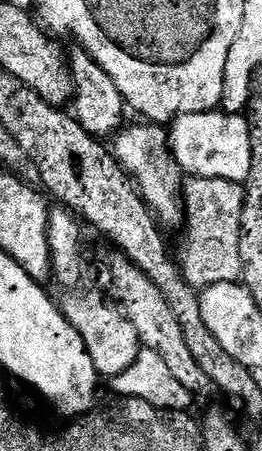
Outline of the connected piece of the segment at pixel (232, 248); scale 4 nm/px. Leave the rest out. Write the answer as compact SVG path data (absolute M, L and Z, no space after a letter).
M193 178L182 192L182 207L186 212L186 223L188 219L188 235L192 238L192 247L178 255L178 266L184 272L184 280L197 289L223 283L240 283L244 278L240 252L243 186L221 179Z

